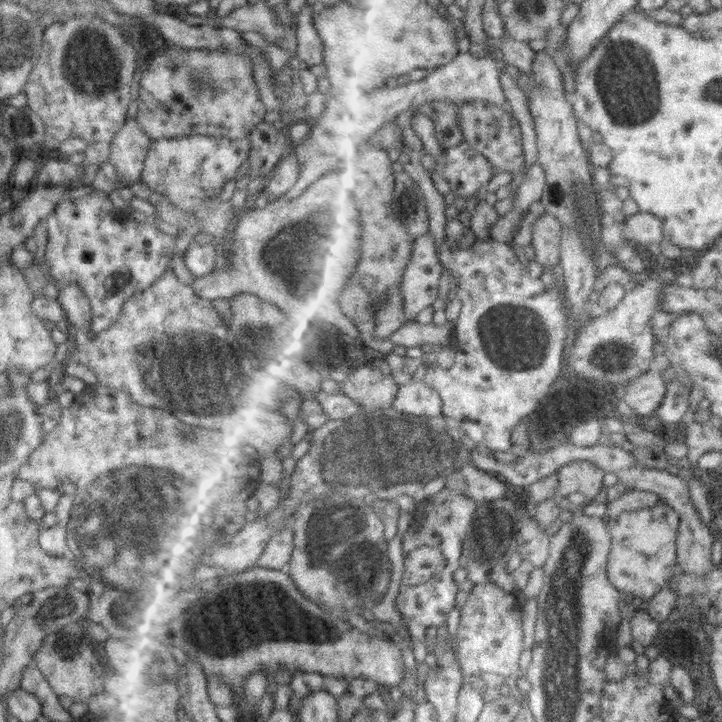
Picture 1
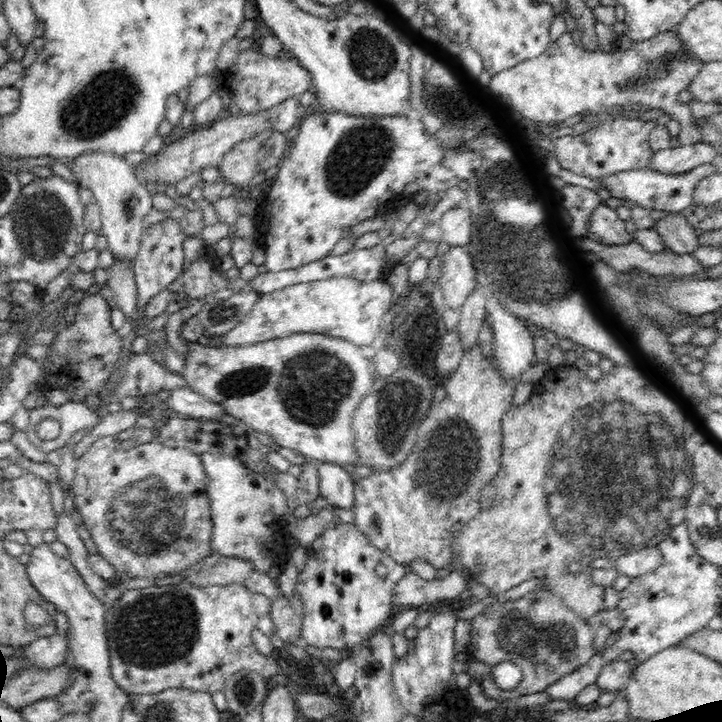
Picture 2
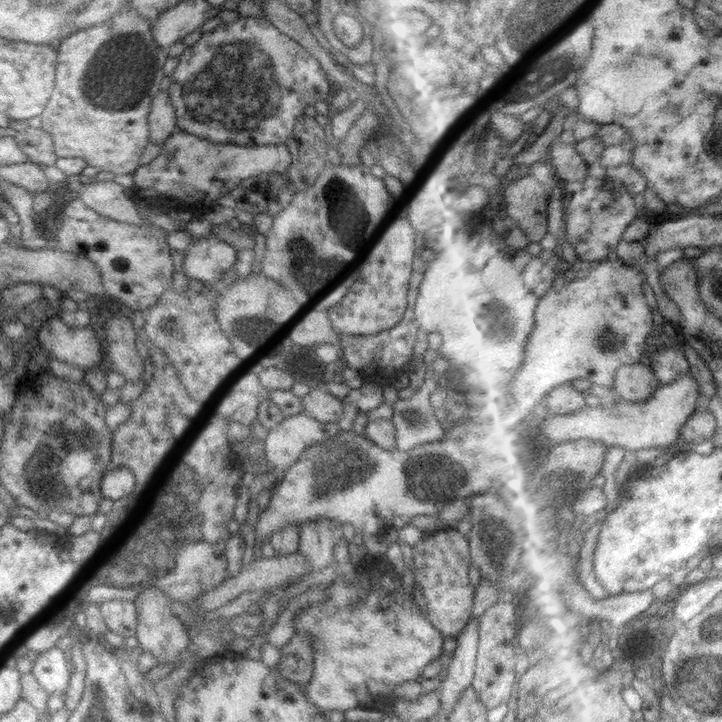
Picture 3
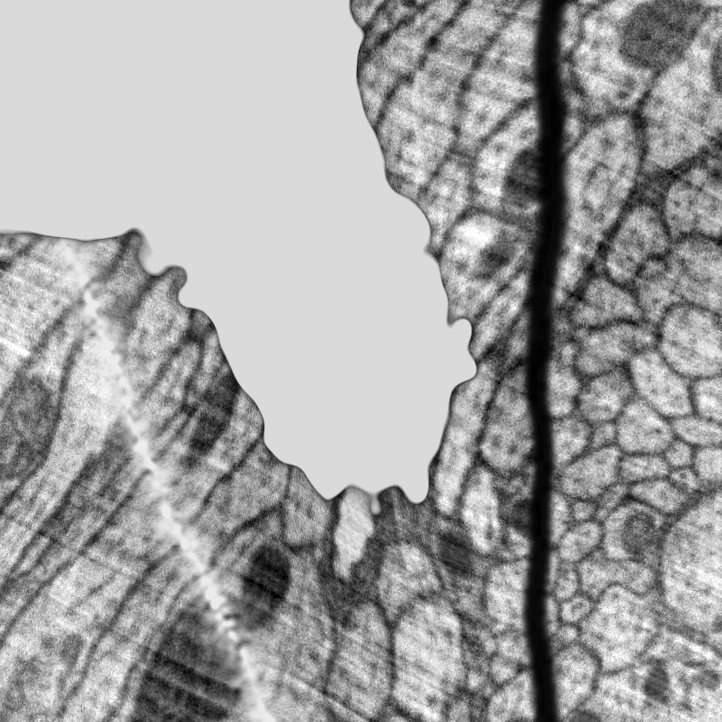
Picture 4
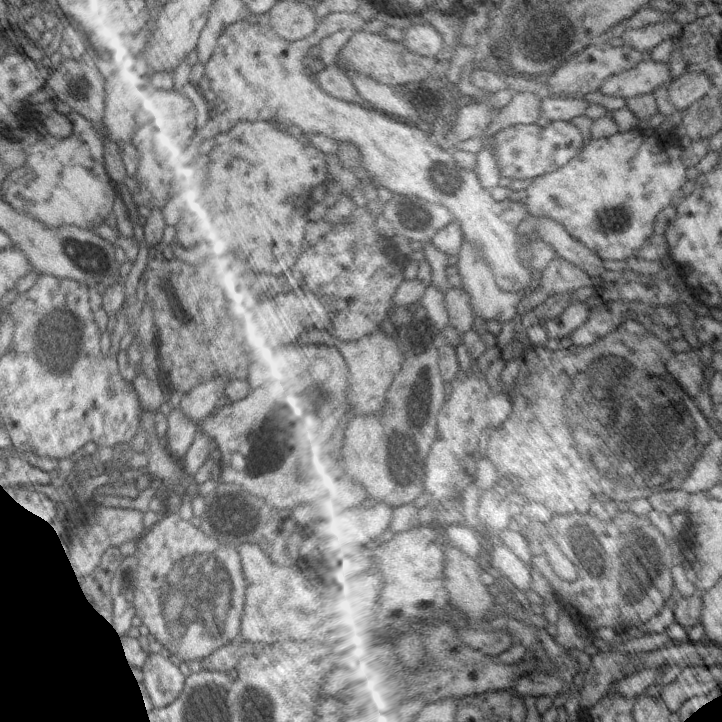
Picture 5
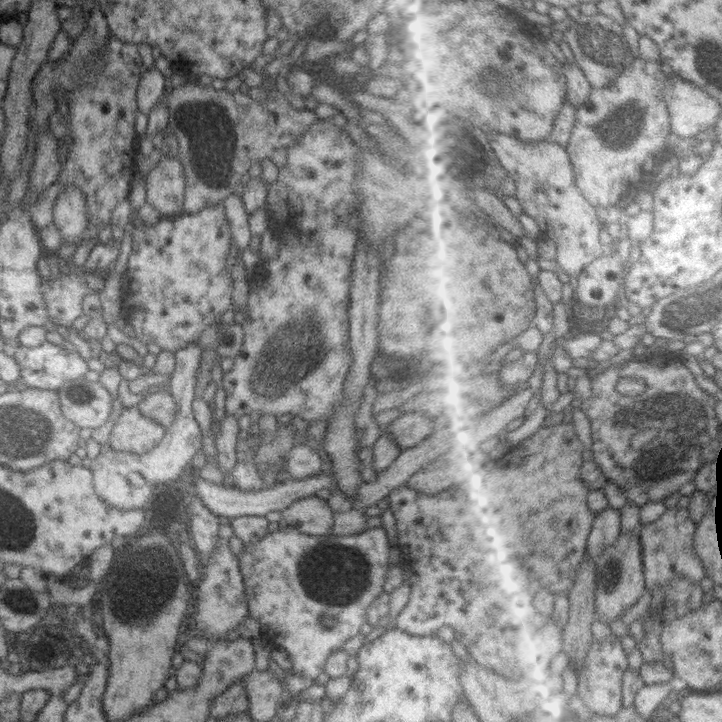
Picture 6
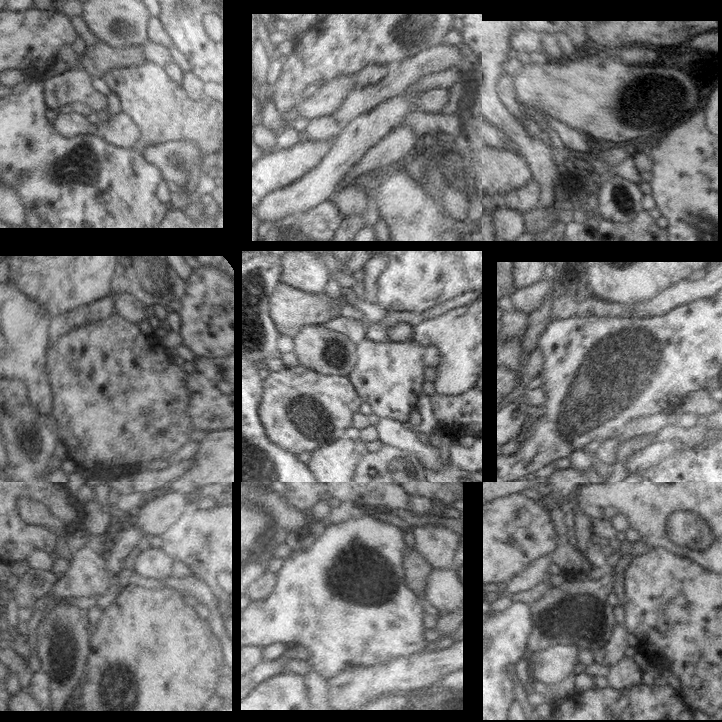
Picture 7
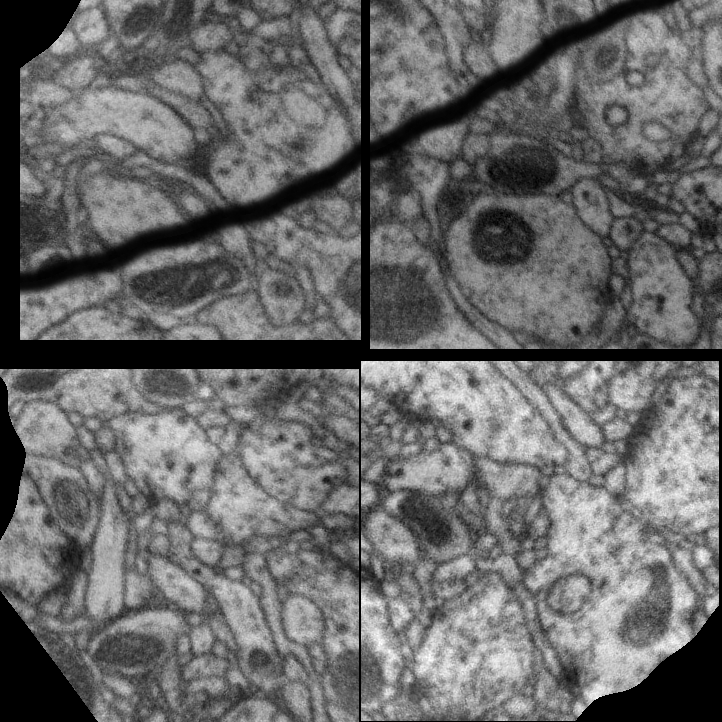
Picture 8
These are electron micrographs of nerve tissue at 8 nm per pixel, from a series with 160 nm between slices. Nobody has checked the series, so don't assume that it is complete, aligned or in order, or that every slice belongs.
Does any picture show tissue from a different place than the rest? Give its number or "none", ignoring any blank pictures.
4

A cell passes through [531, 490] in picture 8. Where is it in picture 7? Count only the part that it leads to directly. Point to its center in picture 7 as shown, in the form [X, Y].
[532, 574]

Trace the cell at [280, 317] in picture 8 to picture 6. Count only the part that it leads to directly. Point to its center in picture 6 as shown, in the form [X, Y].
[161, 408]

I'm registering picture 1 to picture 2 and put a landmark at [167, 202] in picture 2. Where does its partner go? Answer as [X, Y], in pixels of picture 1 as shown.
[527, 141]

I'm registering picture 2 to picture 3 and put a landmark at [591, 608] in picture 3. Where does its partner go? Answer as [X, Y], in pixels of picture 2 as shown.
[567, 42]

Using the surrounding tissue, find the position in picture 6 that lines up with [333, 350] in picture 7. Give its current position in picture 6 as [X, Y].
[93, 397]

